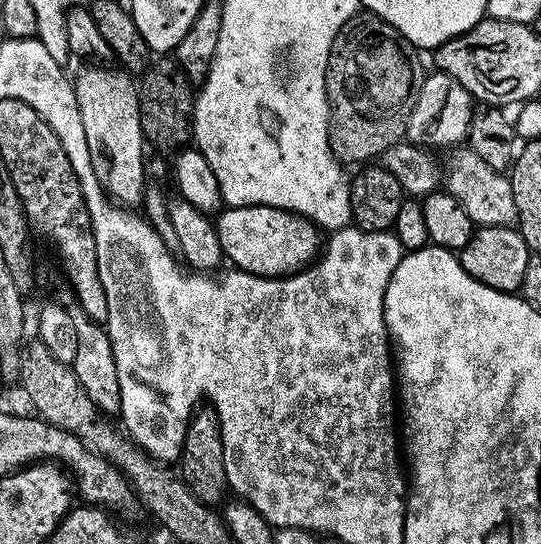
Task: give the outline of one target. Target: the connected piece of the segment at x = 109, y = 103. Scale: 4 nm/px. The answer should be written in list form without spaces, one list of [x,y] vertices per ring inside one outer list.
[[[101,63],[88,67],[90,69],[78,71],[73,90],[79,103],[79,115],[83,119],[83,132],[87,134],[87,148],[91,151],[91,167],[95,167],[102,189],[116,204],[122,207],[140,206],[147,188],[147,142],[141,130],[137,85],[134,78],[120,68],[105,69],[109,67]]]

